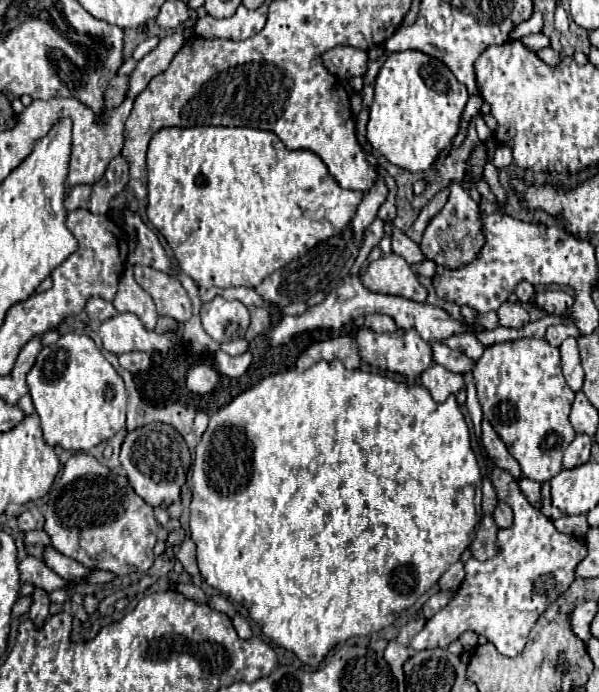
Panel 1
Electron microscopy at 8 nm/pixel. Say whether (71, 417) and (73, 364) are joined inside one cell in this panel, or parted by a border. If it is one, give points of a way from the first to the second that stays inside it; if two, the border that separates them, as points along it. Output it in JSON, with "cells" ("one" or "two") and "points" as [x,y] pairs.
{"cells":"one","points":[[67,404]]}

